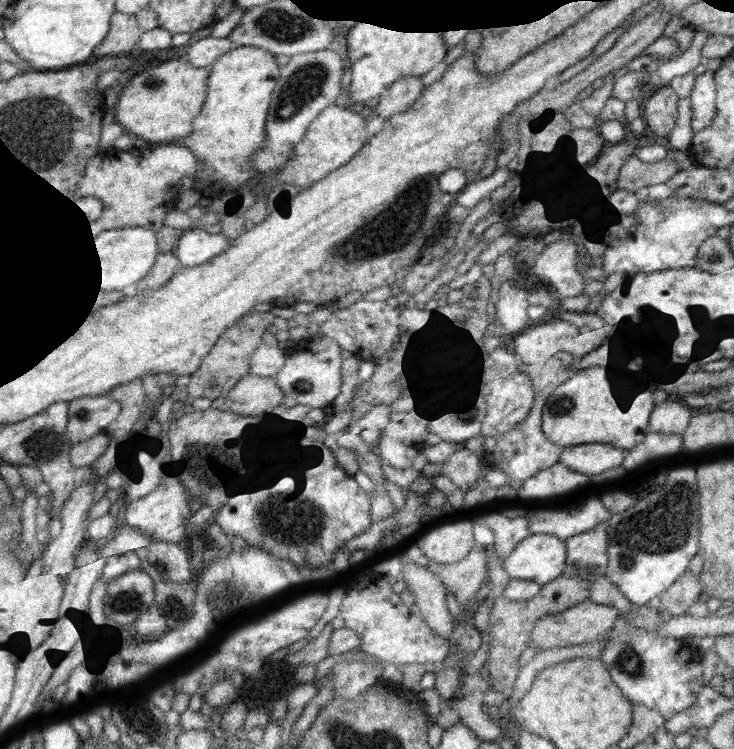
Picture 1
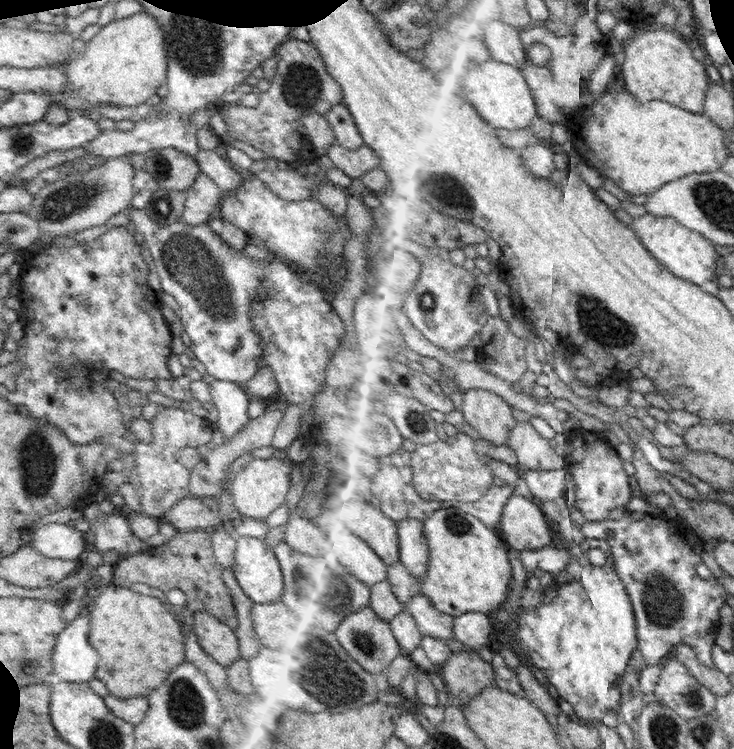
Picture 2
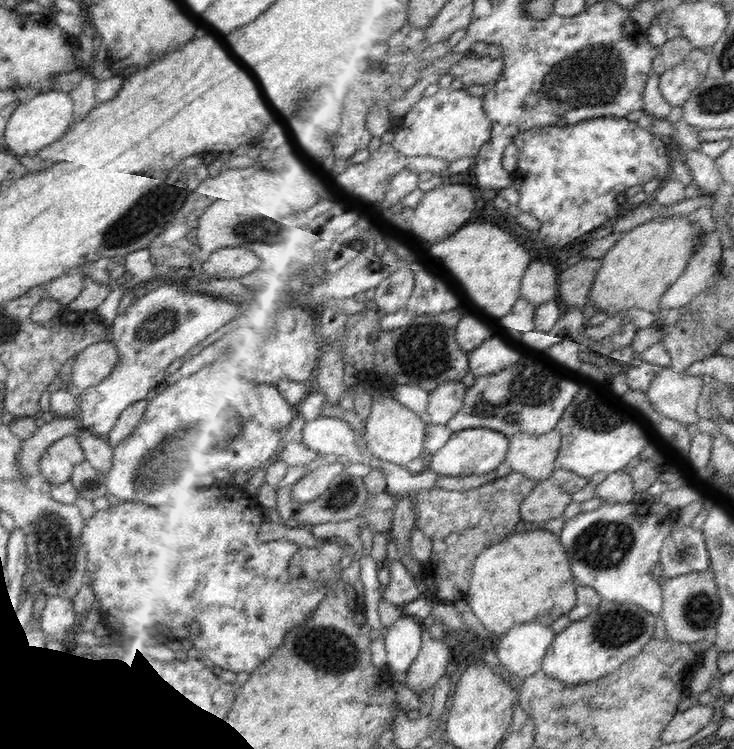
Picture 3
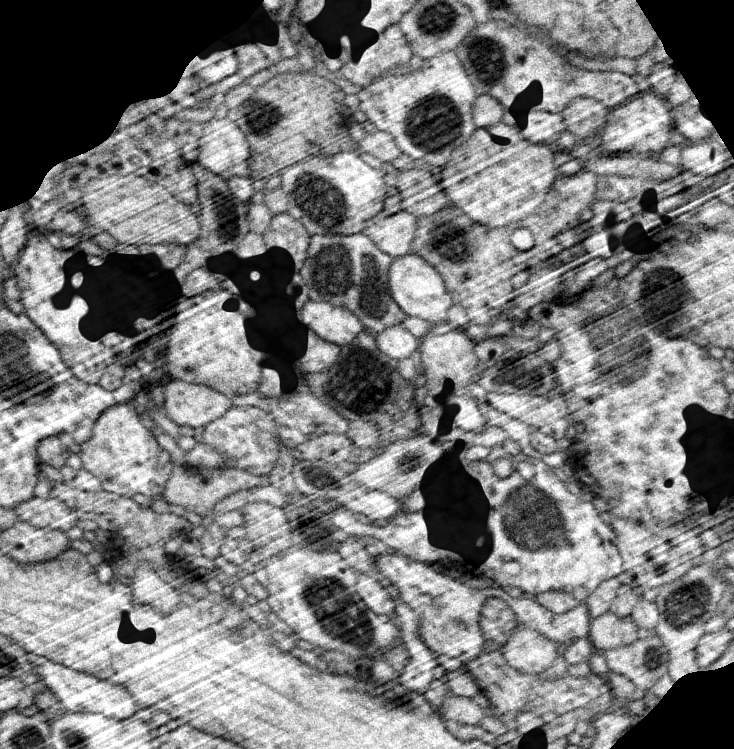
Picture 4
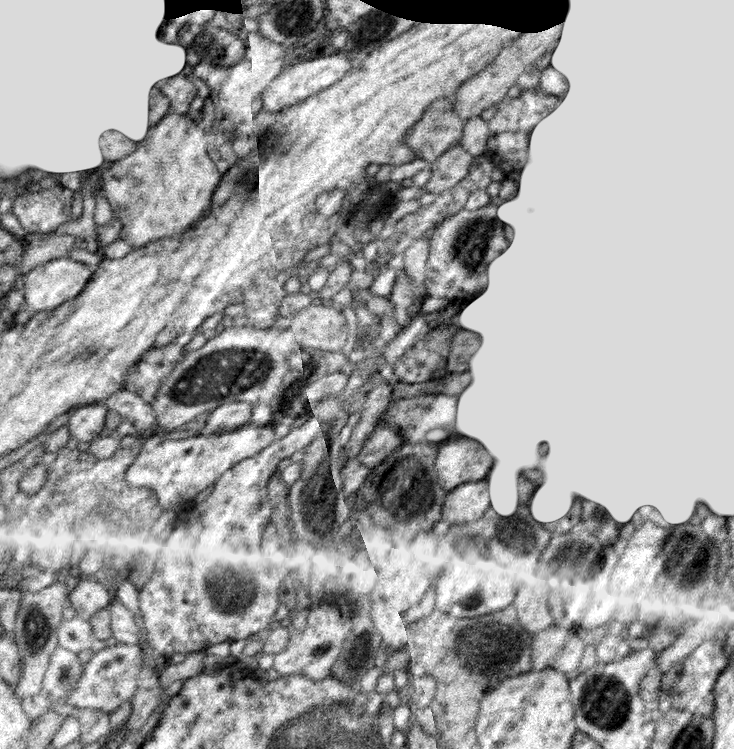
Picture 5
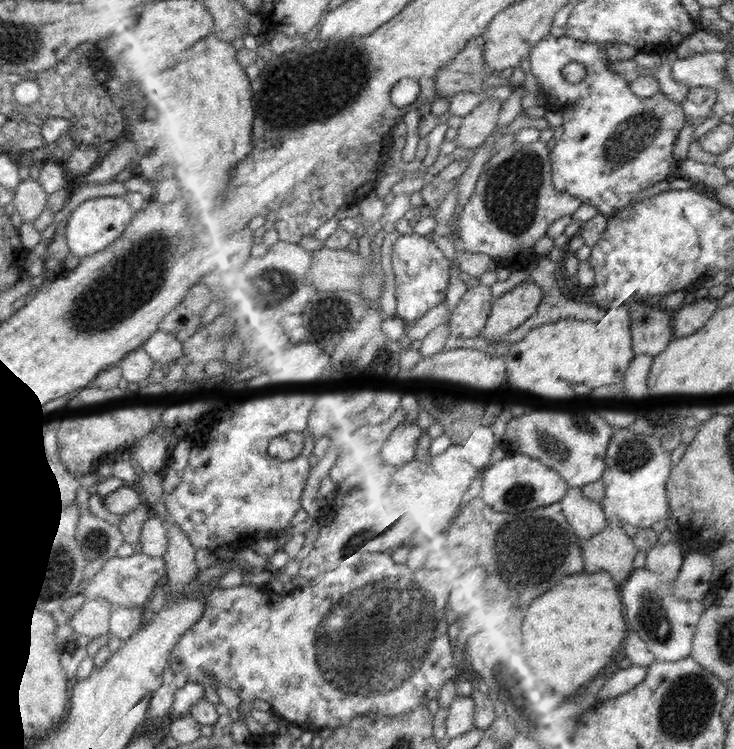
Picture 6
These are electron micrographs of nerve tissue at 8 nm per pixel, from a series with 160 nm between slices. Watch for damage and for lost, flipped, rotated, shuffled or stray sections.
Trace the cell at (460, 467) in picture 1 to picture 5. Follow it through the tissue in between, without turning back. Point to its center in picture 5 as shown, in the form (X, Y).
(380, 399)

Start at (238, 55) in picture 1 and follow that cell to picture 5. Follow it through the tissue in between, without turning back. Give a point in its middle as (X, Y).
(162, 189)

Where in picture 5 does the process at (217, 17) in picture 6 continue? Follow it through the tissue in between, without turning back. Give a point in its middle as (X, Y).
(179, 90)

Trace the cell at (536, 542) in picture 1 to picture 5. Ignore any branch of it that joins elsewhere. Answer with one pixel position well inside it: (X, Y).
(470, 589)

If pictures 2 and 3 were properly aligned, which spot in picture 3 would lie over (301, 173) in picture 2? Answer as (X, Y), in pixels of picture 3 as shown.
(86, 340)

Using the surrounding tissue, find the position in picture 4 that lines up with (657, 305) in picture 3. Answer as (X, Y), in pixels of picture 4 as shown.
(148, 176)

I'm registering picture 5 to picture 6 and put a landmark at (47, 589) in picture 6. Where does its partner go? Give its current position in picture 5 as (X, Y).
(18, 684)

